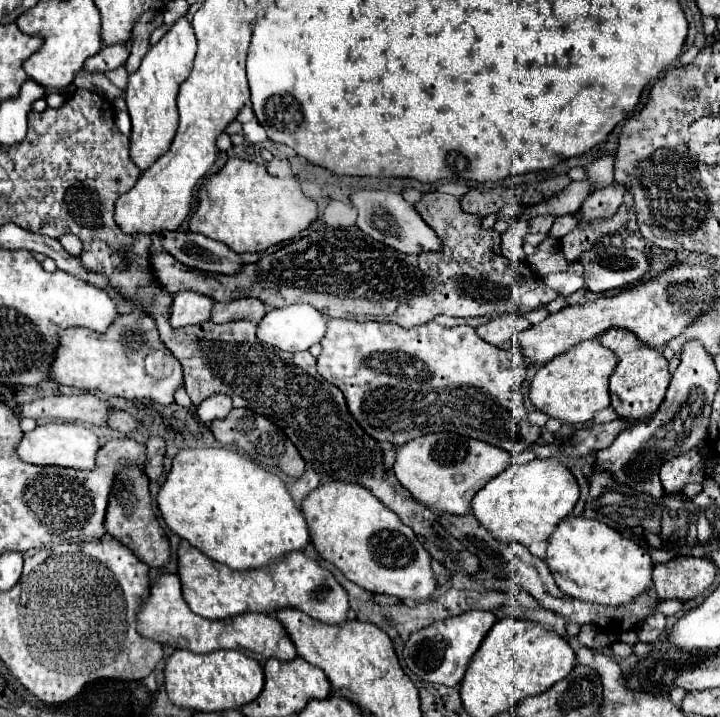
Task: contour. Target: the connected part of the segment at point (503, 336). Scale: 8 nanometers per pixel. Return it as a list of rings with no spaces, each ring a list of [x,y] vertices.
[[[502,314],[478,326],[476,334],[488,344],[494,344],[496,348],[510,348],[512,352],[518,354],[520,348],[512,342],[512,338],[526,328],[530,328],[530,322],[522,314]]]

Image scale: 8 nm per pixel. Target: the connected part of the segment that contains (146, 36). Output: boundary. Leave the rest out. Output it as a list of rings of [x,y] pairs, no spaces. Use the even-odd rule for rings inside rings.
[[[158,10],[146,12],[146,14],[136,22],[136,26],[134,26],[134,30],[132,30],[132,40],[130,40],[130,56],[128,56],[126,64],[124,64],[124,68],[126,68],[128,74],[132,74],[132,72],[138,70],[144,54],[146,54],[148,48],[150,48],[150,34],[152,34],[160,24],[162,24],[162,12],[158,12]]]

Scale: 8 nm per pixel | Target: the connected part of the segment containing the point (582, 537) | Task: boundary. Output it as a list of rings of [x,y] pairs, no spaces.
[[[584,516],[564,518],[548,540],[546,562],[562,592],[584,602],[622,606],[654,586],[654,562],[642,546],[624,538],[618,530]]]

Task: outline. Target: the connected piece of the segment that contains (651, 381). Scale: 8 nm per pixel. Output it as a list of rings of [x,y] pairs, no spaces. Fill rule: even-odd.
[[[608,330],[602,334],[600,344],[612,350],[618,358],[618,366],[614,370],[614,376],[610,378],[610,406],[622,420],[648,420],[656,414],[660,408],[666,388],[670,384],[670,374],[668,374],[668,360],[654,348],[642,346],[630,330]]]

